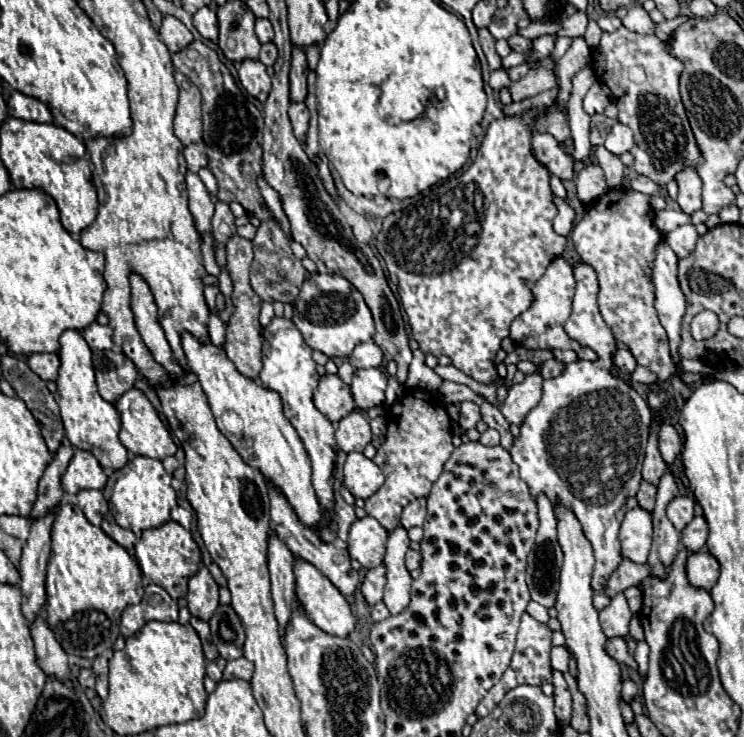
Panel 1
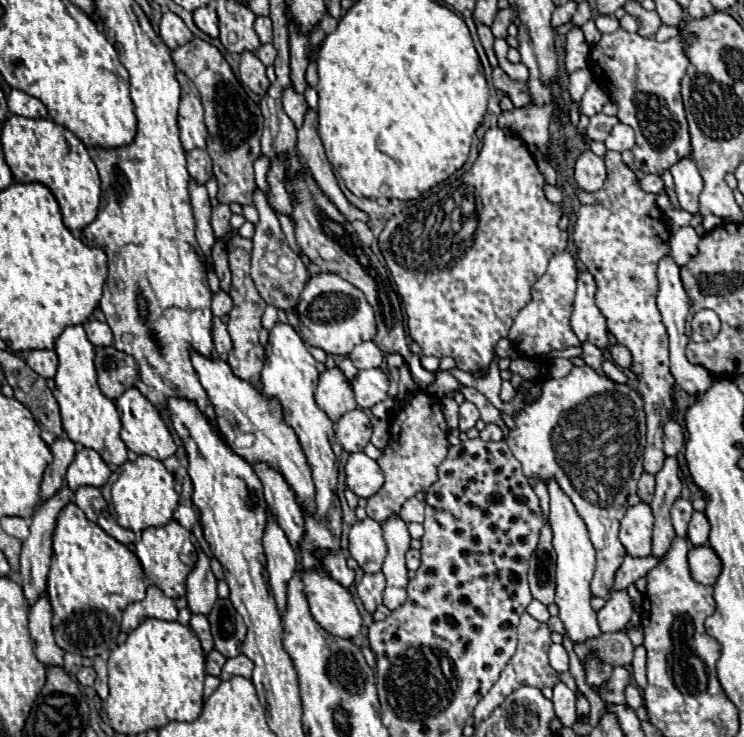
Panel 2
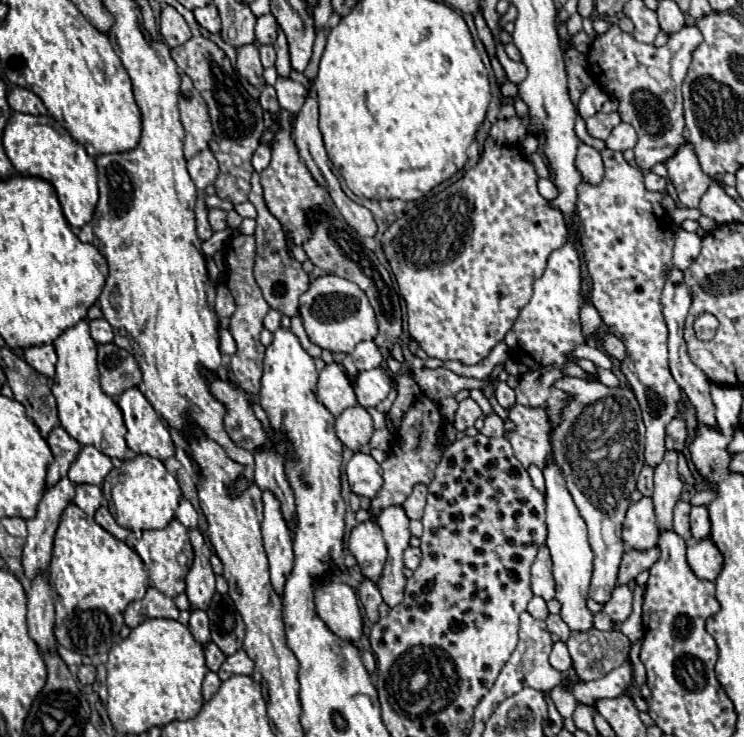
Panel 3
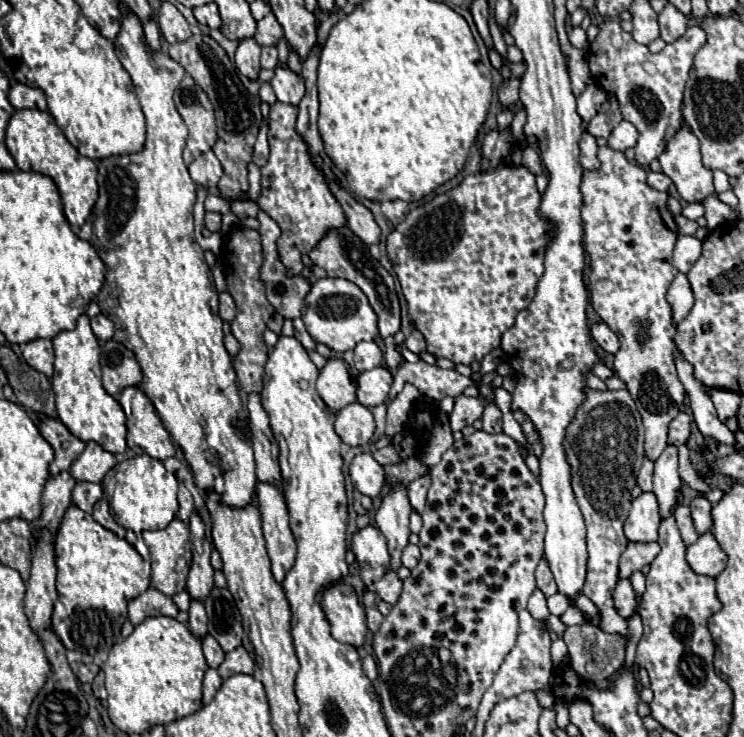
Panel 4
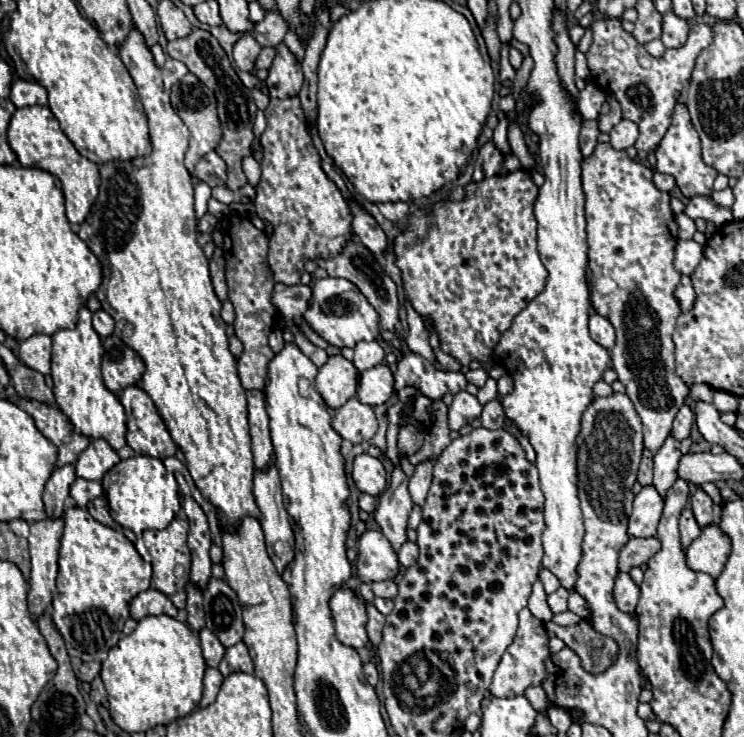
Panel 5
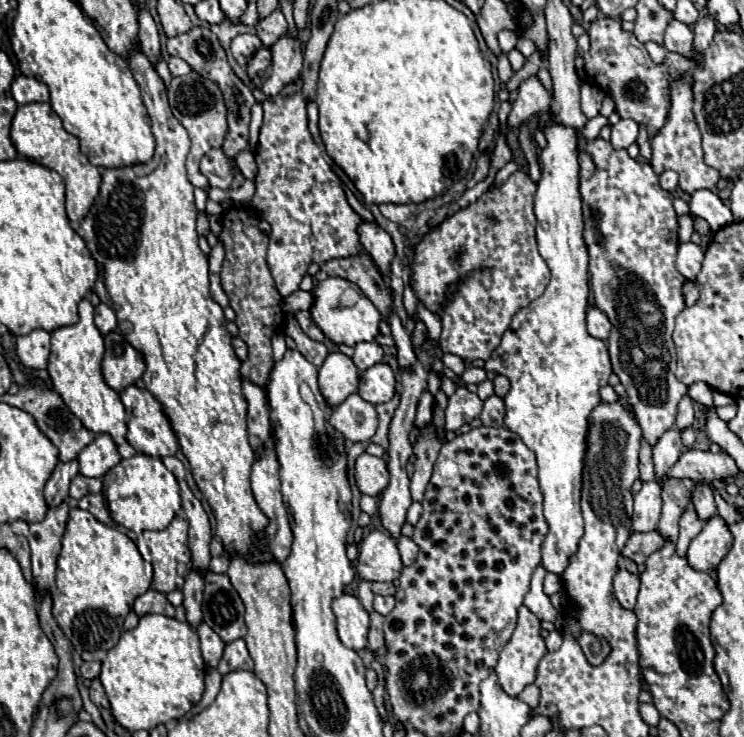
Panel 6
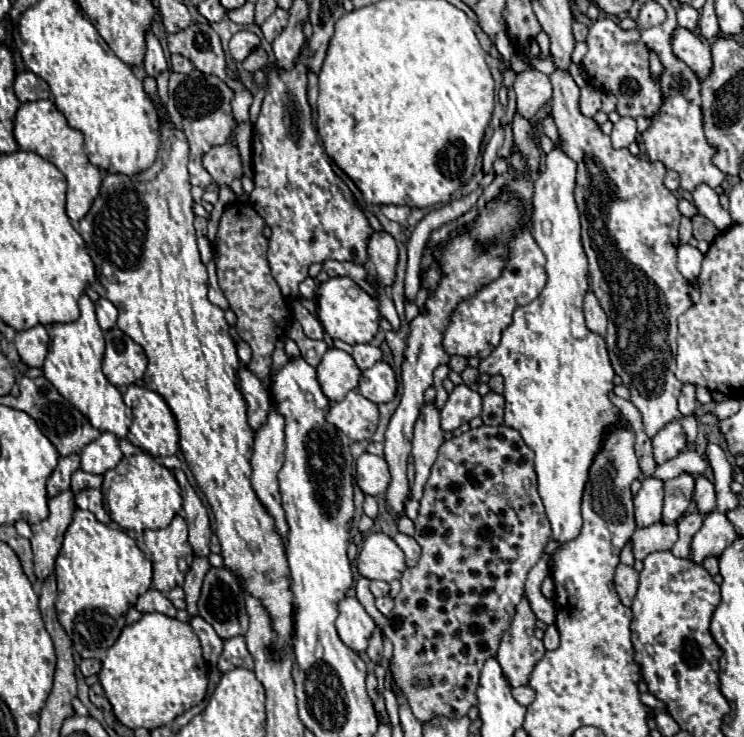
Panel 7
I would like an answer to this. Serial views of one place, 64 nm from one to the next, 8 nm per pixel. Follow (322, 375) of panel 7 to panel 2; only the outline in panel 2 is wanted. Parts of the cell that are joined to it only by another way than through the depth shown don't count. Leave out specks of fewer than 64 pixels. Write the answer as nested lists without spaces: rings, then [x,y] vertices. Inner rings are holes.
[[[330,368],[324,370],[320,374],[320,382],[316,388],[316,404],[328,412],[330,420],[338,420],[344,412],[350,412],[352,408],[356,408],[356,400],[354,400],[354,392],[350,382],[346,380],[346,376],[338,370],[338,368]]]

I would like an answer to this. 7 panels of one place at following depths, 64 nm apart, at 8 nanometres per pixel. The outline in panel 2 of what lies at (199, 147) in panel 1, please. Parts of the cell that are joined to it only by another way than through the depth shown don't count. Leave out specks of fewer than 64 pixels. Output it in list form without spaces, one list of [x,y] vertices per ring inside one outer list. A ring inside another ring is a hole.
[[[200,148],[192,150],[186,154],[186,160],[188,160],[188,172],[196,184],[206,184],[214,176],[212,158],[206,150]]]

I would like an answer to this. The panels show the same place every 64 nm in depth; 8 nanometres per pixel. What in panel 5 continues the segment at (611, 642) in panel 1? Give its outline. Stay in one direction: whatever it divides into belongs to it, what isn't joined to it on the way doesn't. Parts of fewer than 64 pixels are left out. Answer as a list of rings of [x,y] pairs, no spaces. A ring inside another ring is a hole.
[[[550,620],[544,626],[582,658],[584,670],[588,672],[604,672],[604,668],[616,658],[618,644],[608,636],[600,636],[590,624],[586,624],[586,620],[580,620],[574,626],[558,626]]]

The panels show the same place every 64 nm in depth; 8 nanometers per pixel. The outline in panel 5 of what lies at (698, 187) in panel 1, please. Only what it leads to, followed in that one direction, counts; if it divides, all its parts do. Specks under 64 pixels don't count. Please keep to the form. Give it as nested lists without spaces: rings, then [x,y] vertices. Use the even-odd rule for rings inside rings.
[[[680,100],[676,102],[674,114],[672,114],[672,124],[670,124],[668,132],[664,134],[664,138],[660,140],[660,144],[656,146],[654,154],[656,154],[656,168],[654,170],[672,174],[684,196],[692,198],[698,194],[704,194],[704,196],[712,194],[712,184],[714,184],[714,178],[718,176],[718,172],[710,166],[704,166],[704,162],[702,162],[700,138],[698,138],[696,128],[690,122],[690,114],[688,114],[688,108],[684,102],[680,102]]]

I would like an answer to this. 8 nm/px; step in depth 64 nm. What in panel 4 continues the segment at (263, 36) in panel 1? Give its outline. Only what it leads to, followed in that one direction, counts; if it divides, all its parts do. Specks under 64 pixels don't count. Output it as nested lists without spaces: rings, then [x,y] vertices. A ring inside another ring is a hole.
[[[272,12],[268,16],[264,16],[264,20],[258,22],[254,40],[260,46],[276,46],[282,38],[284,38],[284,28],[280,26],[280,22],[276,20],[276,16]]]

